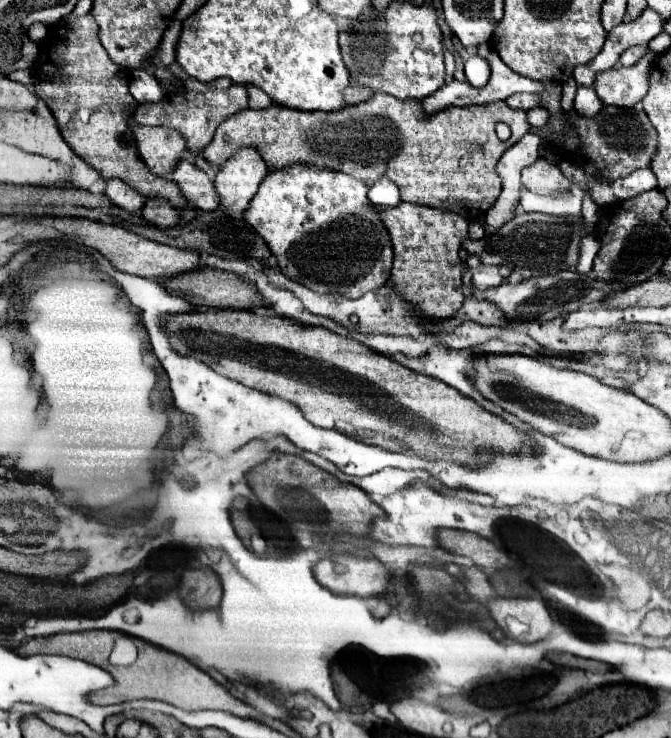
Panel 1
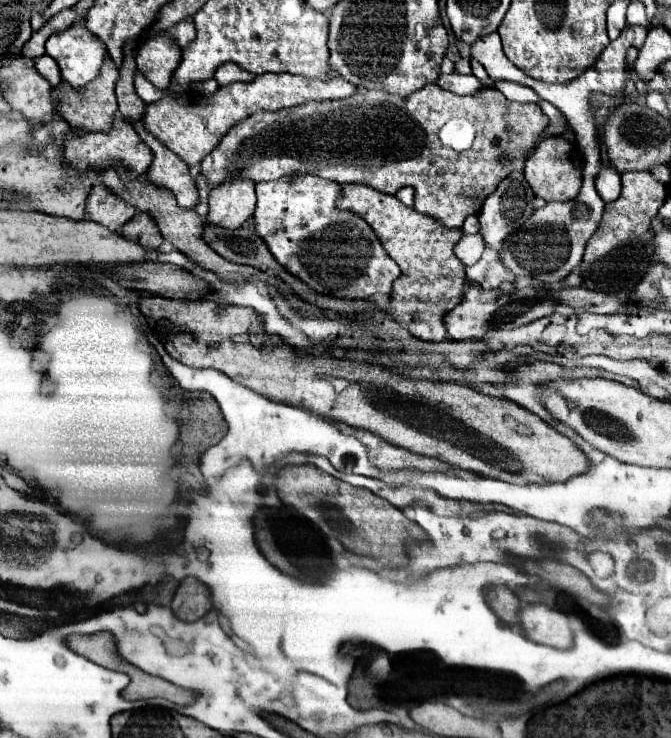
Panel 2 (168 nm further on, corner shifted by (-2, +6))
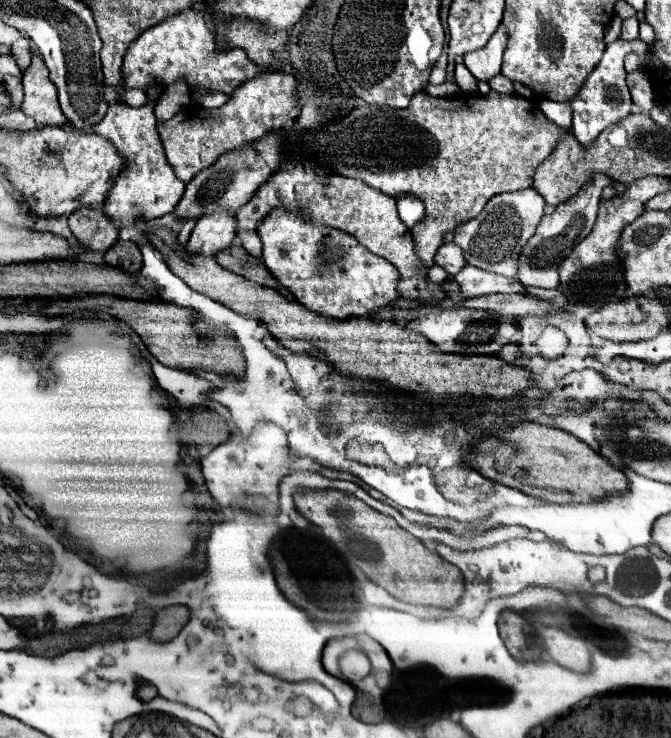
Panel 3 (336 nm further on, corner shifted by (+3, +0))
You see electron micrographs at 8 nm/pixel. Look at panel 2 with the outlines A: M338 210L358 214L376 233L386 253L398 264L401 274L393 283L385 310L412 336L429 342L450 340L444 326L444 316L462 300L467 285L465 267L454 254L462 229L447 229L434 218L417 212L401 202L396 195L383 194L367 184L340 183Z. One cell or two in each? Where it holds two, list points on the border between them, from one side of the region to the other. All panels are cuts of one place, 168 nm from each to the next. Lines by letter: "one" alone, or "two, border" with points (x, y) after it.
A: one

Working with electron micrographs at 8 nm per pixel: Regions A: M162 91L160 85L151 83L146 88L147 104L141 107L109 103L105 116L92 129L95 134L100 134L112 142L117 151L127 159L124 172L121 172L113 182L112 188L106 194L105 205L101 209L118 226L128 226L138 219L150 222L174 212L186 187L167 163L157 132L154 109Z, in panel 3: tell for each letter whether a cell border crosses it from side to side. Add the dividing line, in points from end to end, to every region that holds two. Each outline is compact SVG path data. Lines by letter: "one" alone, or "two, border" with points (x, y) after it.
A: one

